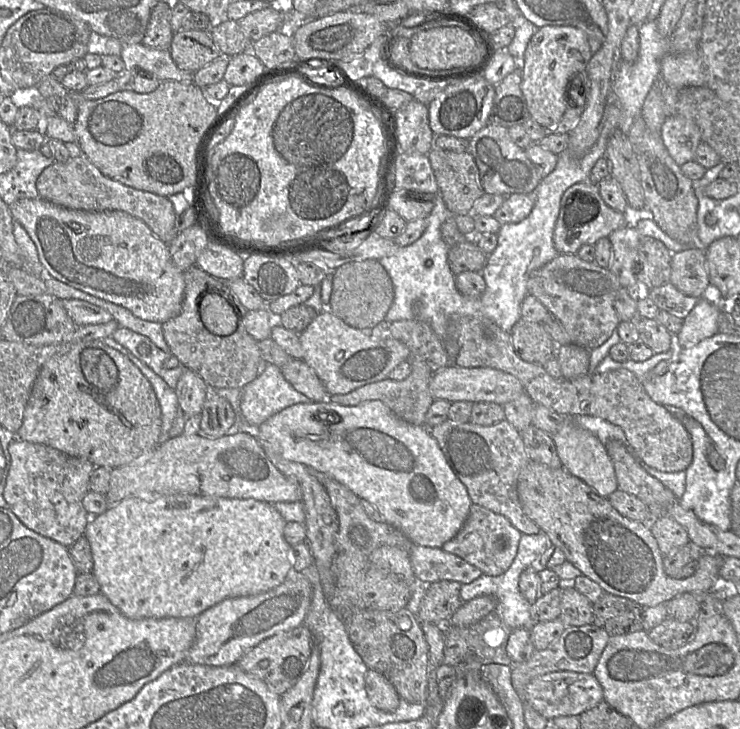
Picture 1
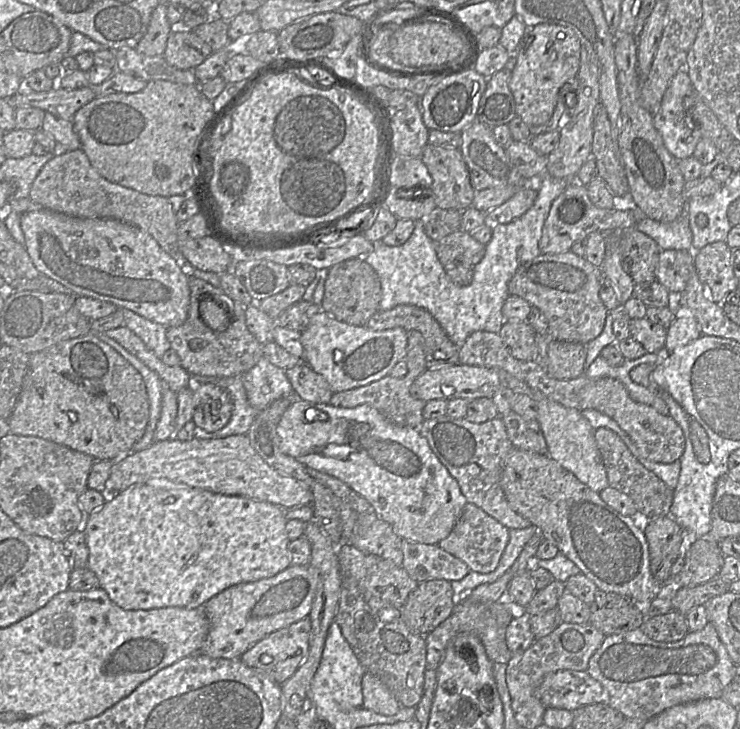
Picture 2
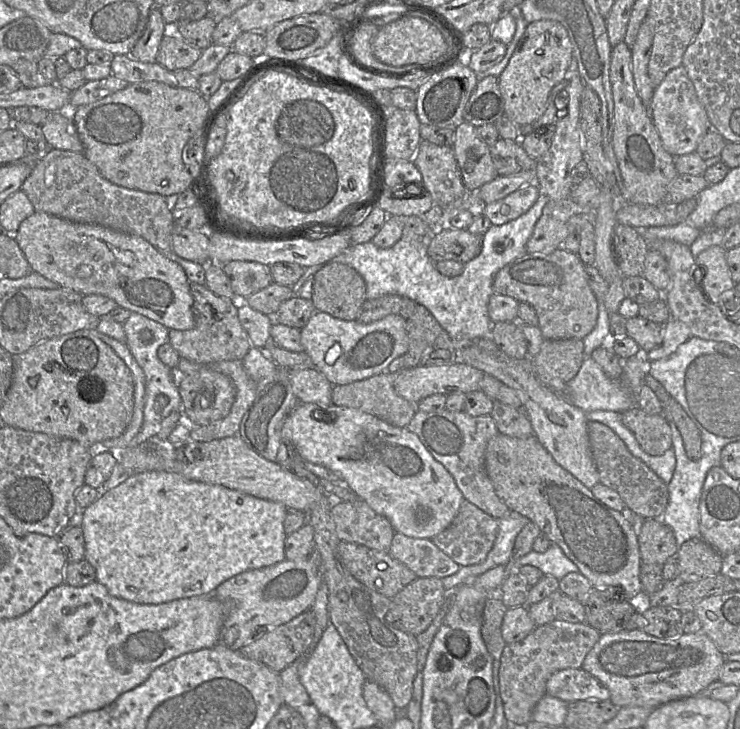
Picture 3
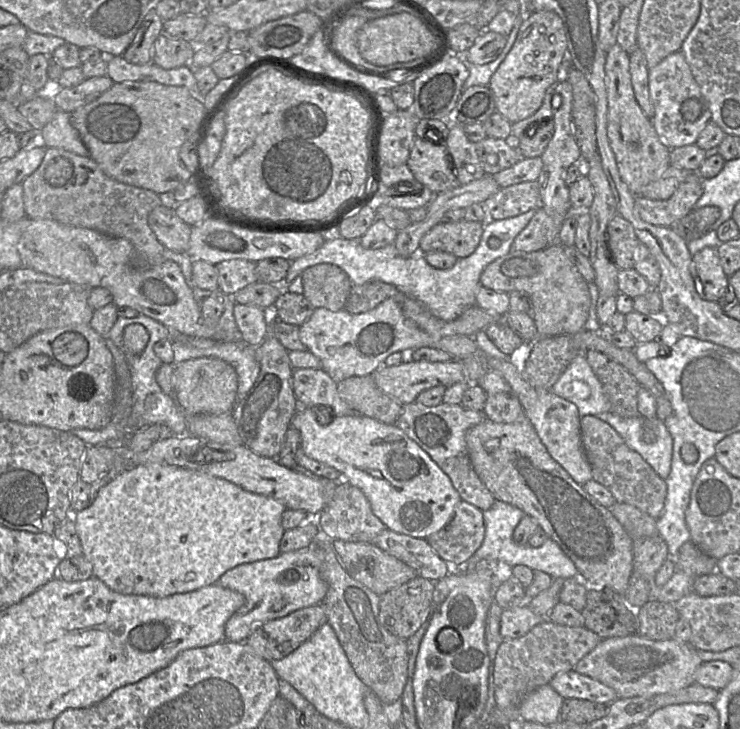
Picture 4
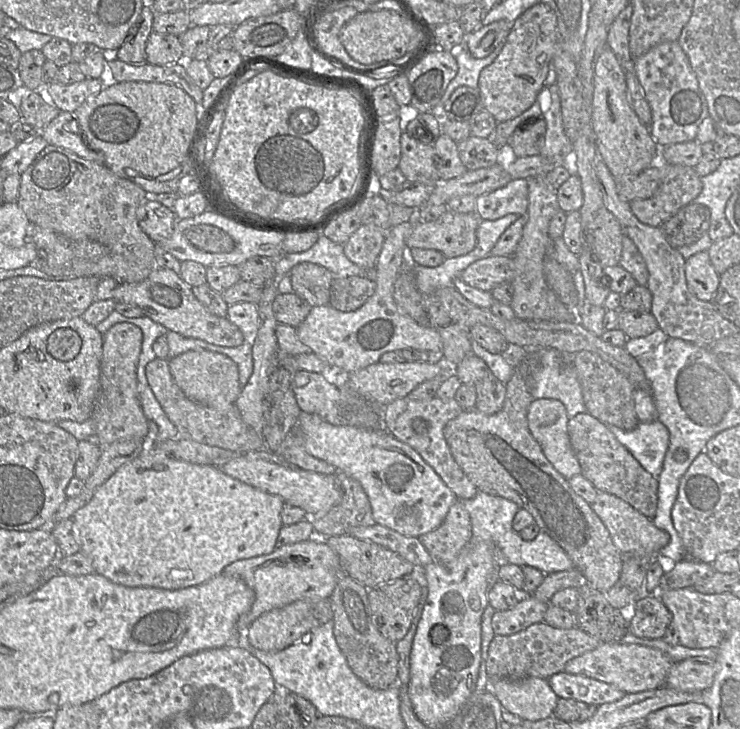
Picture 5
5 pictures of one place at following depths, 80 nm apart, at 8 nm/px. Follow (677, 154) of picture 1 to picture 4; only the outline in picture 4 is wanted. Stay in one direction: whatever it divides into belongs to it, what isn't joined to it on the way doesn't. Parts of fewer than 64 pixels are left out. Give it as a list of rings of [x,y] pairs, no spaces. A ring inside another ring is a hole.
[[[681,50],[669,54],[656,66],[649,69],[648,86],[654,105],[652,124],[663,143],[669,148],[695,144],[699,134],[711,121],[711,112]]]

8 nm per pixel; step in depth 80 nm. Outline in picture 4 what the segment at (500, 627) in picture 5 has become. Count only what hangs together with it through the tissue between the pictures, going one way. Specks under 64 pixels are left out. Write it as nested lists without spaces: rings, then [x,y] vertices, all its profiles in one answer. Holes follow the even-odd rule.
[[[522,604],[504,610],[501,615],[500,633],[504,639],[517,639],[526,635],[536,625],[547,620]]]

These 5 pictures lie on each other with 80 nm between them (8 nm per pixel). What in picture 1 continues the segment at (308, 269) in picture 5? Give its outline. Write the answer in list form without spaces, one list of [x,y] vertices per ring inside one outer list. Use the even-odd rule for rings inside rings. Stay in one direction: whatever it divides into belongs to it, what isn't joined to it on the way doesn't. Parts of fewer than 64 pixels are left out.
[[[378,260],[351,261],[335,269],[328,311],[353,328],[372,330],[385,320],[394,299],[392,279]]]

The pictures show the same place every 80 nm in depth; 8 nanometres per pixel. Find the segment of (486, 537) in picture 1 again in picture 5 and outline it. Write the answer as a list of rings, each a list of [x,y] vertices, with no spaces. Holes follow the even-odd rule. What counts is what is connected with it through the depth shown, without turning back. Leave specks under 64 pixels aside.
[[[458,501],[452,505],[443,523],[419,539],[434,561],[453,561],[468,546],[473,537],[469,513]]]

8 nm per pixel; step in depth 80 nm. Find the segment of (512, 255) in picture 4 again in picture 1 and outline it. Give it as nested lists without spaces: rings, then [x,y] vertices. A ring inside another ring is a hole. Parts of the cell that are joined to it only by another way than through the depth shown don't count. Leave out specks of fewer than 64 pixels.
[[[558,254],[528,281],[529,295],[537,298],[559,321],[571,343],[589,350],[604,344],[617,329],[620,319],[614,302],[622,288],[613,272],[595,262],[582,260],[577,254]]]

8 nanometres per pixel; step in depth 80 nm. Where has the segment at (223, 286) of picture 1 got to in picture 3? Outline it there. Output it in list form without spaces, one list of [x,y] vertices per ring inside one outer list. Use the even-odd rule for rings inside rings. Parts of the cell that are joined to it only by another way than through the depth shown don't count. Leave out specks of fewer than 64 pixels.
[[[190,283],[195,326],[190,330],[169,330],[169,342],[181,358],[212,366],[221,361],[243,360],[252,347],[238,318],[238,299],[218,296],[205,284]]]

